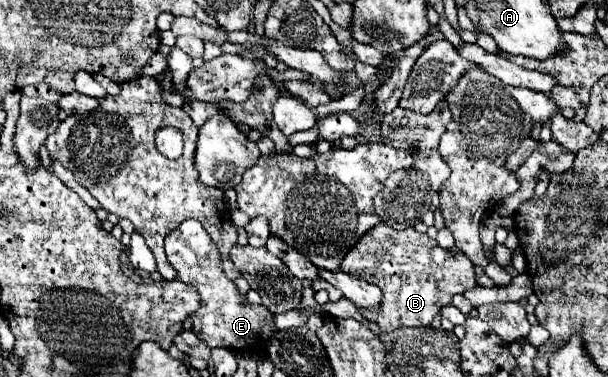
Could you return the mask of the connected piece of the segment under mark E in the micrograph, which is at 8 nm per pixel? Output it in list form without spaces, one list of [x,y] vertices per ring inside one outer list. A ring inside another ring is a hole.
[[[185,220],[179,224],[179,228],[165,238],[165,254],[175,266],[177,278],[197,286],[201,294],[201,306],[191,314],[193,332],[197,338],[209,348],[227,348],[233,352],[245,350],[259,354],[257,358],[267,358],[267,342],[277,334],[275,316],[265,310],[263,304],[241,304],[241,292],[231,280],[227,280],[219,258],[219,248],[215,248],[211,236],[207,236],[205,228],[201,228],[201,222]]]

